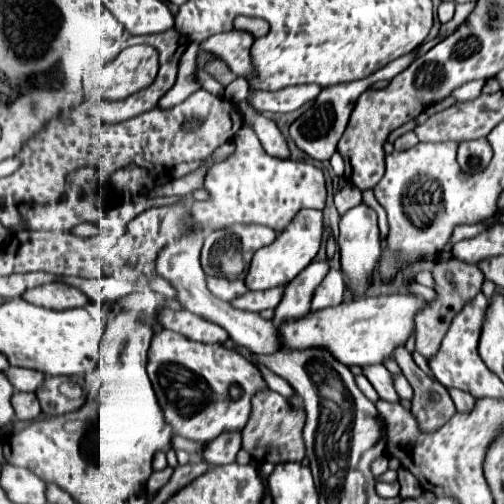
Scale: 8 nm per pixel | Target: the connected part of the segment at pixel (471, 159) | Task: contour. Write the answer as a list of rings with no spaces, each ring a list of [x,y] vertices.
[[[486,139],[462,141],[458,145],[458,163],[464,173],[480,173],[492,159],[492,147]]]

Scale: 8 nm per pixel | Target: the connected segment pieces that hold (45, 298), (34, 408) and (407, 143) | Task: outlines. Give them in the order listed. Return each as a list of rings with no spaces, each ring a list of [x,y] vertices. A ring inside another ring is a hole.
[[[46,283],[42,287],[36,287],[34,291],[26,291],[22,295],[32,305],[42,305],[48,309],[72,309],[72,307],[84,307],[88,305],[88,297],[66,283]]]
[[[16,391],[14,399],[12,399],[12,407],[20,421],[32,421],[32,419],[40,417],[40,403],[38,403],[36,393]]]
[[[408,131],[404,135],[400,135],[396,141],[394,141],[394,149],[396,151],[404,151],[404,149],[410,149],[418,143],[418,137],[414,135],[414,131]]]

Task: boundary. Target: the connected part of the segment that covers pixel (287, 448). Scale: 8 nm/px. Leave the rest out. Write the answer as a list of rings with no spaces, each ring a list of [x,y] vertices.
[[[262,391],[262,395],[254,395],[254,419],[244,427],[242,431],[242,447],[252,455],[256,463],[262,463],[264,455],[264,441],[268,441],[268,457],[270,451],[276,451],[280,461],[302,461],[306,455],[302,429],[306,423],[306,411],[294,409],[286,397],[274,393],[274,391]]]

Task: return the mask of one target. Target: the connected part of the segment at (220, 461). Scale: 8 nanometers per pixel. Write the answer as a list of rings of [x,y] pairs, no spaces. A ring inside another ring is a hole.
[[[240,433],[220,435],[218,439],[206,443],[202,457],[210,465],[226,465],[226,463],[234,463],[238,449],[240,449]]]

